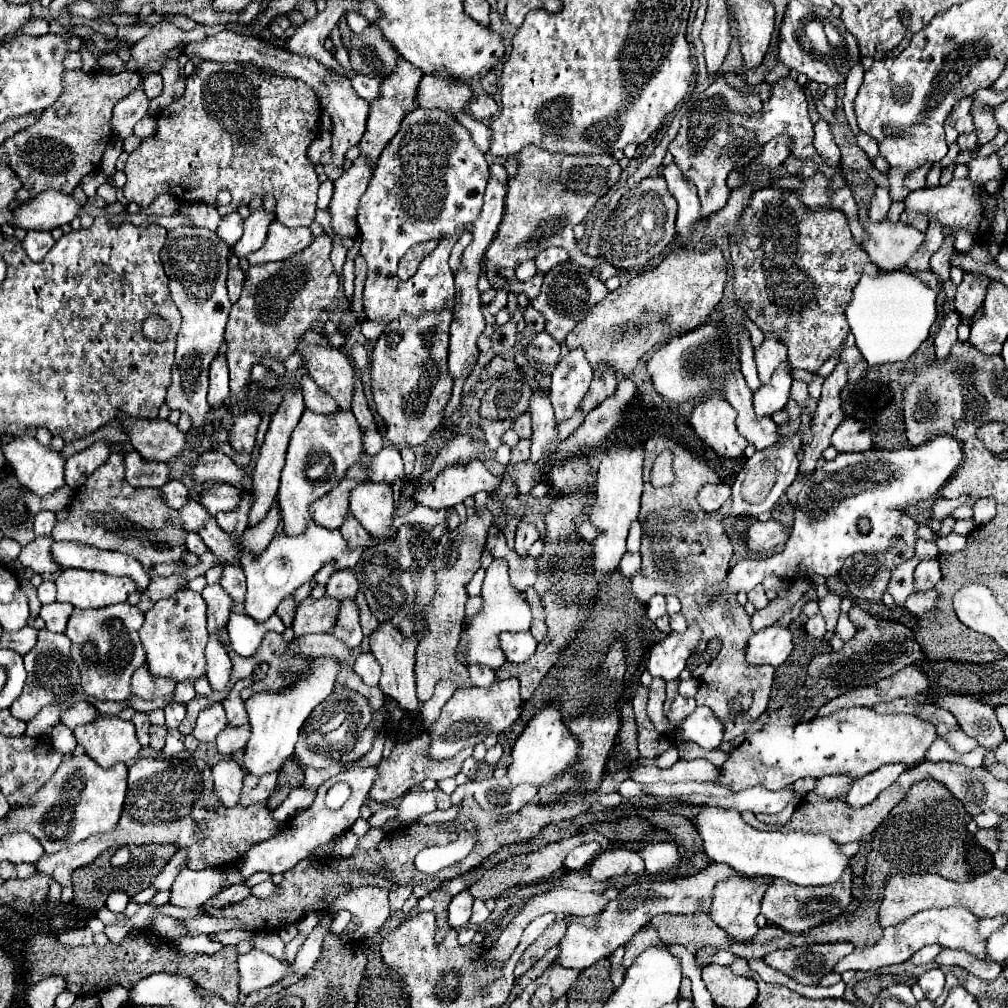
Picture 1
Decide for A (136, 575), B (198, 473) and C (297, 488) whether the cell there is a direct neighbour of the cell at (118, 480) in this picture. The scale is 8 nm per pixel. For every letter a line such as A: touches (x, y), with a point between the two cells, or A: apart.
A: touches (109, 550)
B: apart
C: apart

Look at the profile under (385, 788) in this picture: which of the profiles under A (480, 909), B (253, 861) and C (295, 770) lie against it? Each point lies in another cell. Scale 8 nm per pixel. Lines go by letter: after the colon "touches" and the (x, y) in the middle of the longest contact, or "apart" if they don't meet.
A: apart
B: touches (373, 783)
C: apart

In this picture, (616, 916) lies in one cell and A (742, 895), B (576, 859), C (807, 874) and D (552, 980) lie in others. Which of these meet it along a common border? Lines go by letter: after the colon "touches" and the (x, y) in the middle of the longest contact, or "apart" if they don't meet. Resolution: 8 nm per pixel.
A: touches (714, 888)
B: apart
C: touches (725, 863)
D: touches (566, 967)

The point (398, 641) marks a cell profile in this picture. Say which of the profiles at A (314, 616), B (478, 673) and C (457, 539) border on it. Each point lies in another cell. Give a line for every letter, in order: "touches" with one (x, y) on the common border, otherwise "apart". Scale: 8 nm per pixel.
A: apart
B: apart
C: touches (415, 675)

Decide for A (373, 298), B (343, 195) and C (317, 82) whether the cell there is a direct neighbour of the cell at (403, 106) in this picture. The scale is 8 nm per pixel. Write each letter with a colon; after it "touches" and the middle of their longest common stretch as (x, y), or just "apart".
A: touches (393, 137)
B: touches (368, 160)
C: touches (366, 123)

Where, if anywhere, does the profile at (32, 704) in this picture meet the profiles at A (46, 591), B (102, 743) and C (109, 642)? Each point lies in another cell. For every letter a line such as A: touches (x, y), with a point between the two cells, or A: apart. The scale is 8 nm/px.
A: apart
B: apart
C: touches (74, 661)

